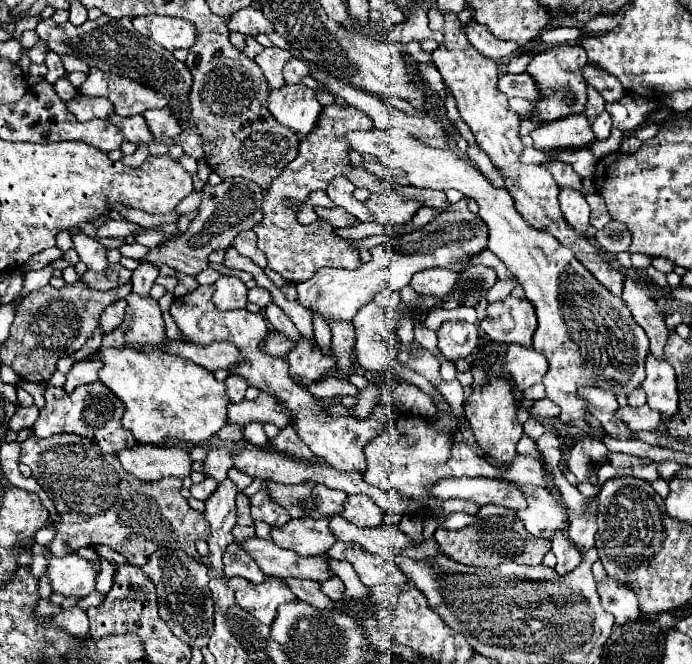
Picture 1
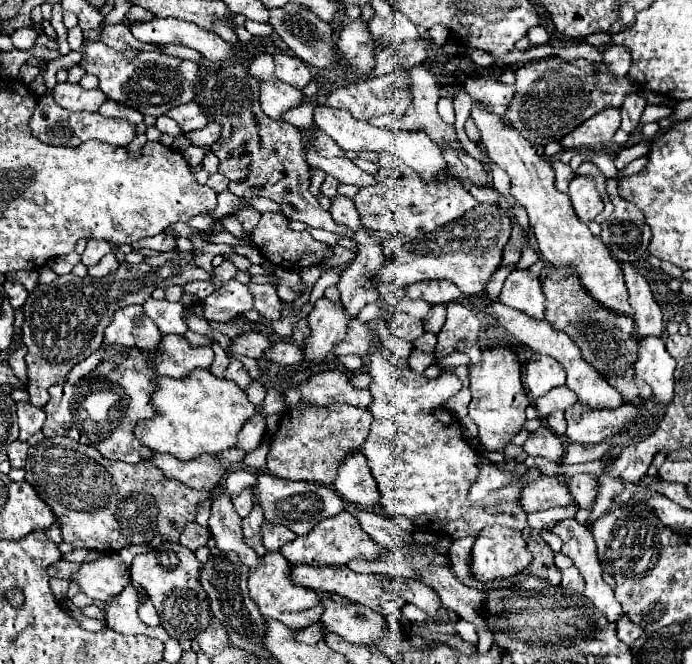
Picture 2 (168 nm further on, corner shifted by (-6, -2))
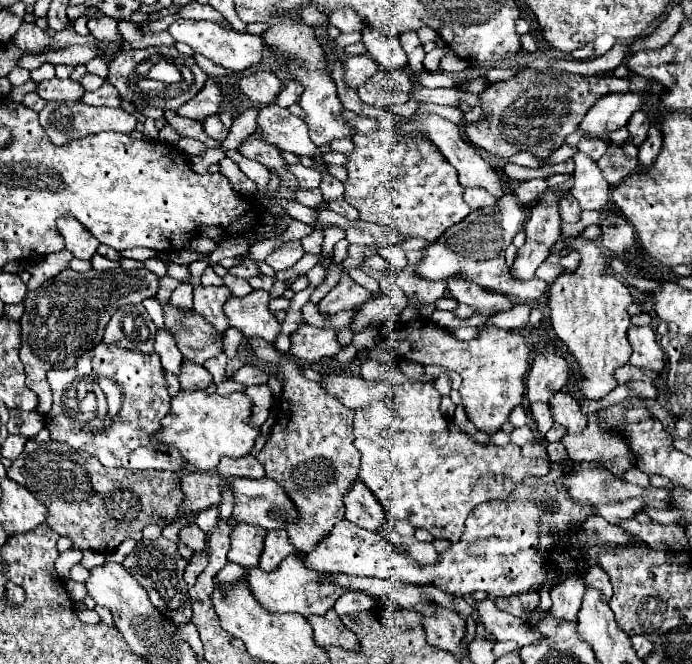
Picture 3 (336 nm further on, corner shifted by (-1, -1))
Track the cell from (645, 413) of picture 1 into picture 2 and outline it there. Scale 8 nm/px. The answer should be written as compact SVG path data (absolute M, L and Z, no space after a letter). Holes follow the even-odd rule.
M573 405L565 411L567 419L567 437L579 445L597 445L609 435L619 433L627 423L637 415L639 407L621 405L613 411L609 409L591 409L585 405Z

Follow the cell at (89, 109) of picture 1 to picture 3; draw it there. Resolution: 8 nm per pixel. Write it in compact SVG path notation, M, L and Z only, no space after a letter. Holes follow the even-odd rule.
M52 78L52 80L44 80L40 82L38 90L36 90L44 100L64 100L64 102L80 102L82 100L82 92L86 92L82 88L80 82L74 80L60 80L60 78Z

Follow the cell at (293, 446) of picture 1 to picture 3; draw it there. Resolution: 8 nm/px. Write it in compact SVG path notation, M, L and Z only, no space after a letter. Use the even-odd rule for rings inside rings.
M250 338L248 348L252 348L256 362L266 366L270 364L272 372L282 372L286 378L280 396L278 420L256 458L264 466L266 476L276 480L298 506L300 520L290 524L286 532L298 552L308 552L316 546L318 538L324 538L332 530L334 522L344 518L342 498L358 480L360 452L352 444L354 412L324 392L318 382L306 380L300 374L300 368L286 356L278 354L270 342L262 338ZM302 472L304 476L296 476Z

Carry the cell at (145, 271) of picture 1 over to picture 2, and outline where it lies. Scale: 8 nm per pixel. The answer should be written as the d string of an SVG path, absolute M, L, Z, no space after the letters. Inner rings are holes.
M149 299L145 305L147 315L155 321L161 335L185 335L187 325L183 321L183 305L173 305L165 299Z

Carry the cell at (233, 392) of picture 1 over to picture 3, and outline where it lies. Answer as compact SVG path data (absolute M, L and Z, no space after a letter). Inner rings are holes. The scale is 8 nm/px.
M218 354L216 358L210 358L208 362L204 362L206 370L212 374L212 378L214 378L216 384L230 380L230 376L226 372L226 362L228 362L228 356L226 354Z

